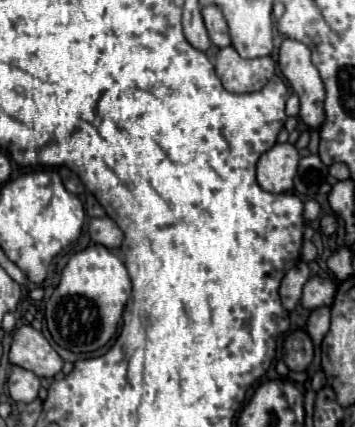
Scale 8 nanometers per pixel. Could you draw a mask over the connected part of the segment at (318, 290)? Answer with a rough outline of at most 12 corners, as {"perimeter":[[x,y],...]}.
{"perimeter":[[310,277],[304,285],[302,307],[330,305],[336,285],[330,279]]}

